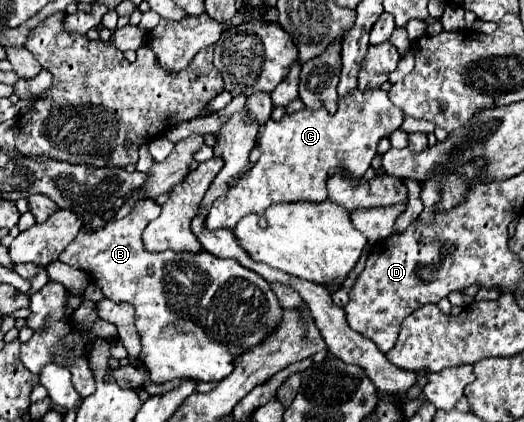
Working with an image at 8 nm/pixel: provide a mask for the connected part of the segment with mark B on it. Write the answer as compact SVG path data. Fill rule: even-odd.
M146 198L146 200L138 200L132 208L132 212L120 220L110 220L106 226L98 228L98 230L86 230L82 228L78 232L78 236L72 240L72 244L68 244L68 248L62 252L60 256L60 262L64 264L70 264L78 270L84 270L86 274L92 276L92 282L104 292L106 298L114 300L114 302L130 302L134 304L136 308L136 328L138 328L138 334L142 338L142 352L140 352L140 360L150 368L150 374L152 374L152 380L154 384L164 384L168 380L174 380L174 378L196 378L196 380L204 380L204 382L216 382L216 380L222 380L226 378L232 370L234 370L234 360L238 358L238 354L244 354L248 352L252 346L258 346L262 344L272 332L278 330L278 326L282 324L282 306L278 304L278 296L274 296L270 284L256 272L240 266L236 260L222 260L222 258L216 258L208 252L200 252L200 254L189 253L174 253L171 250L167 250L164 254L152 254L144 248L142 244L142 232L146 228L146 224L150 224L156 216L160 214L160 204L156 204L156 200L152 198ZM180 263L180 268L172 268L172 264Z

